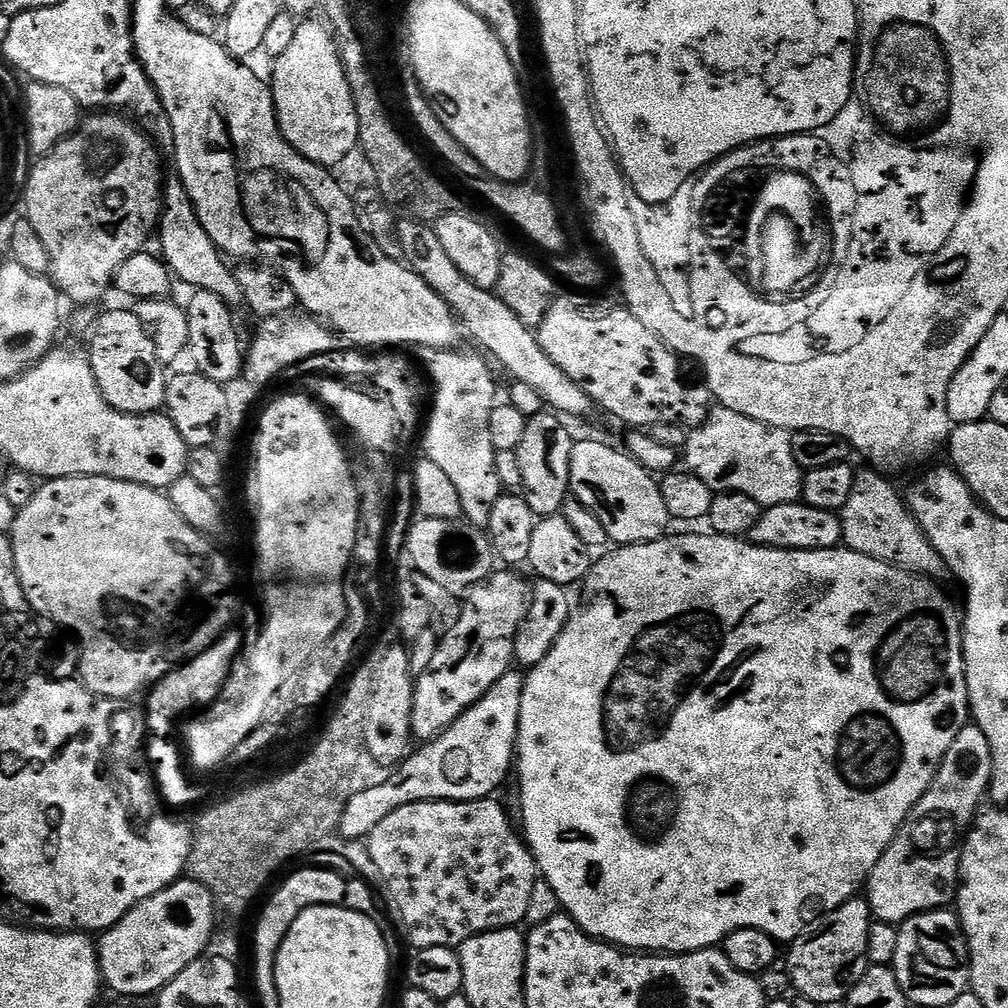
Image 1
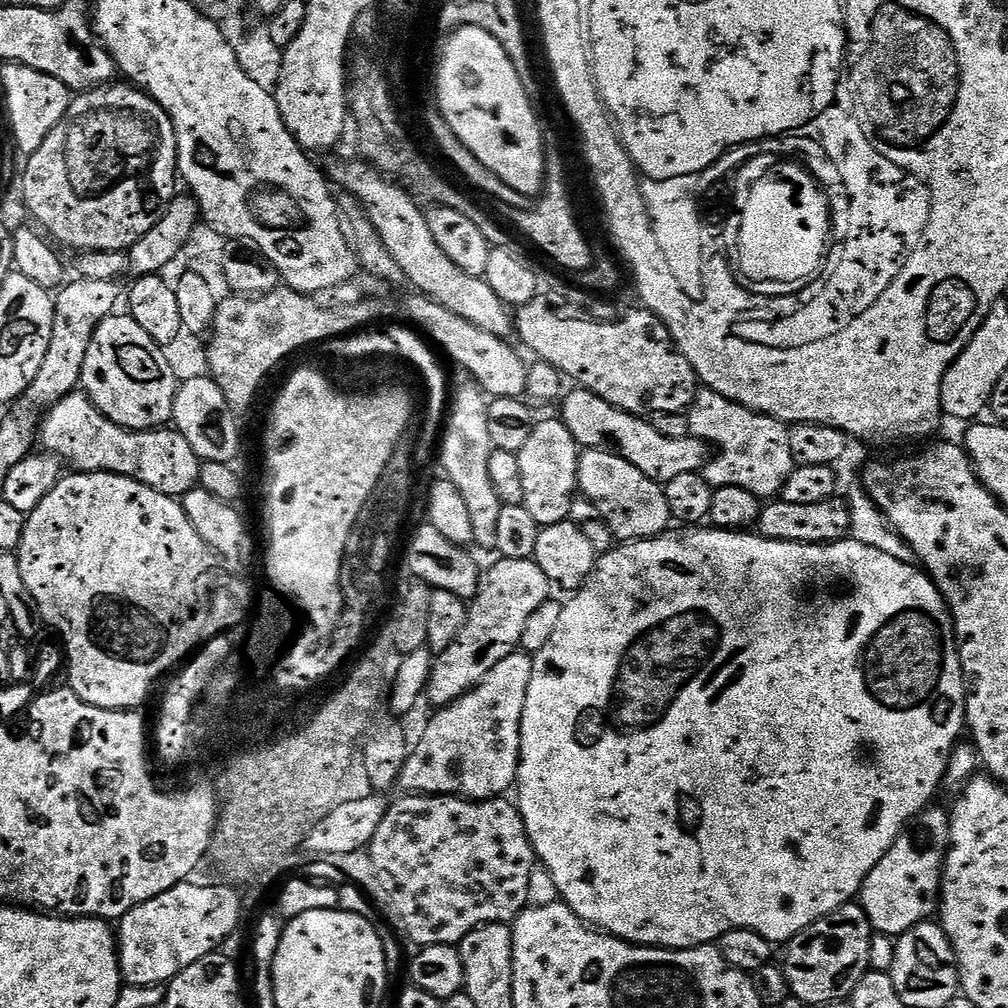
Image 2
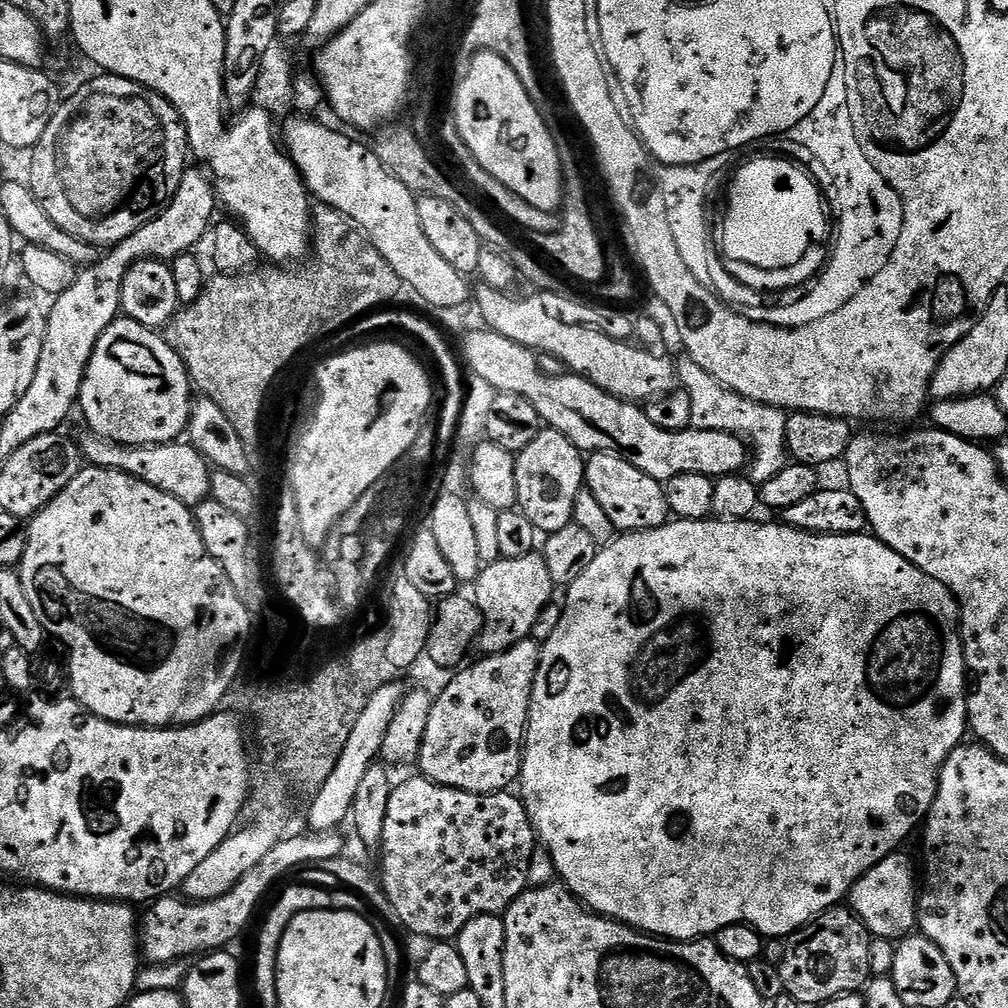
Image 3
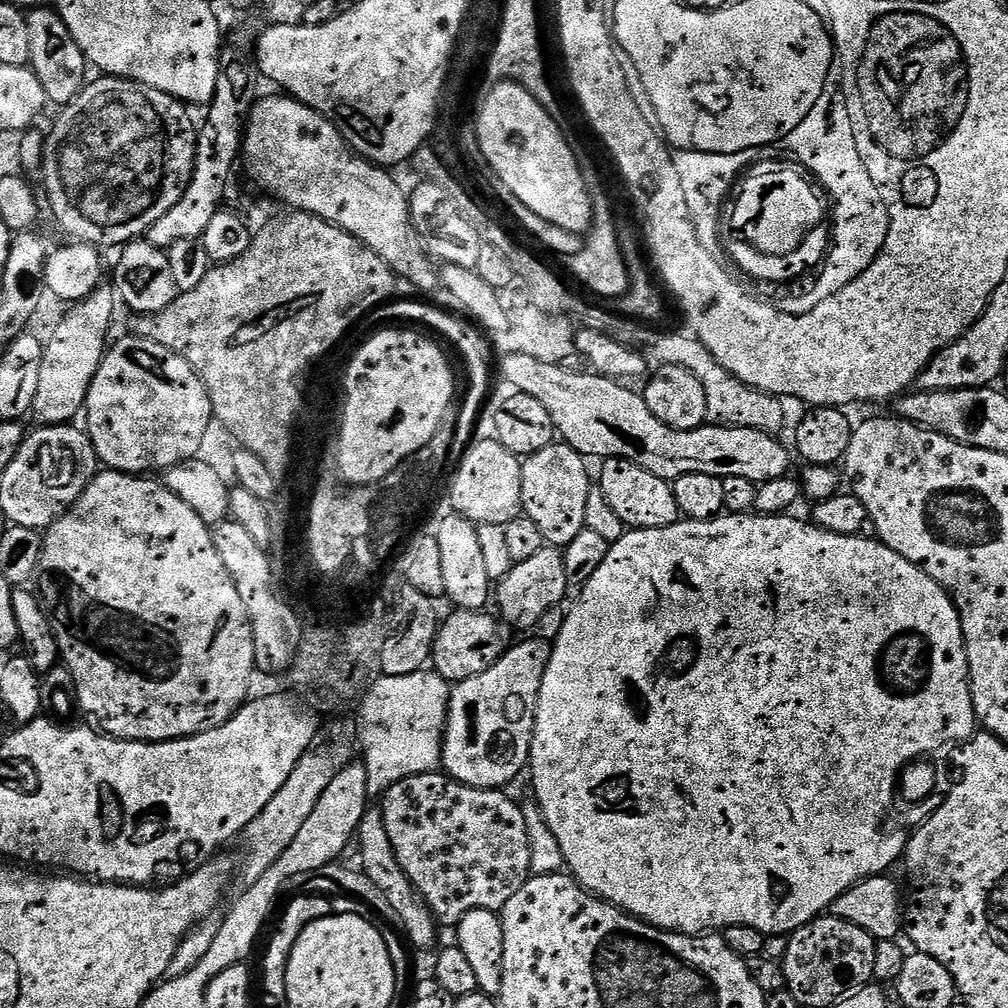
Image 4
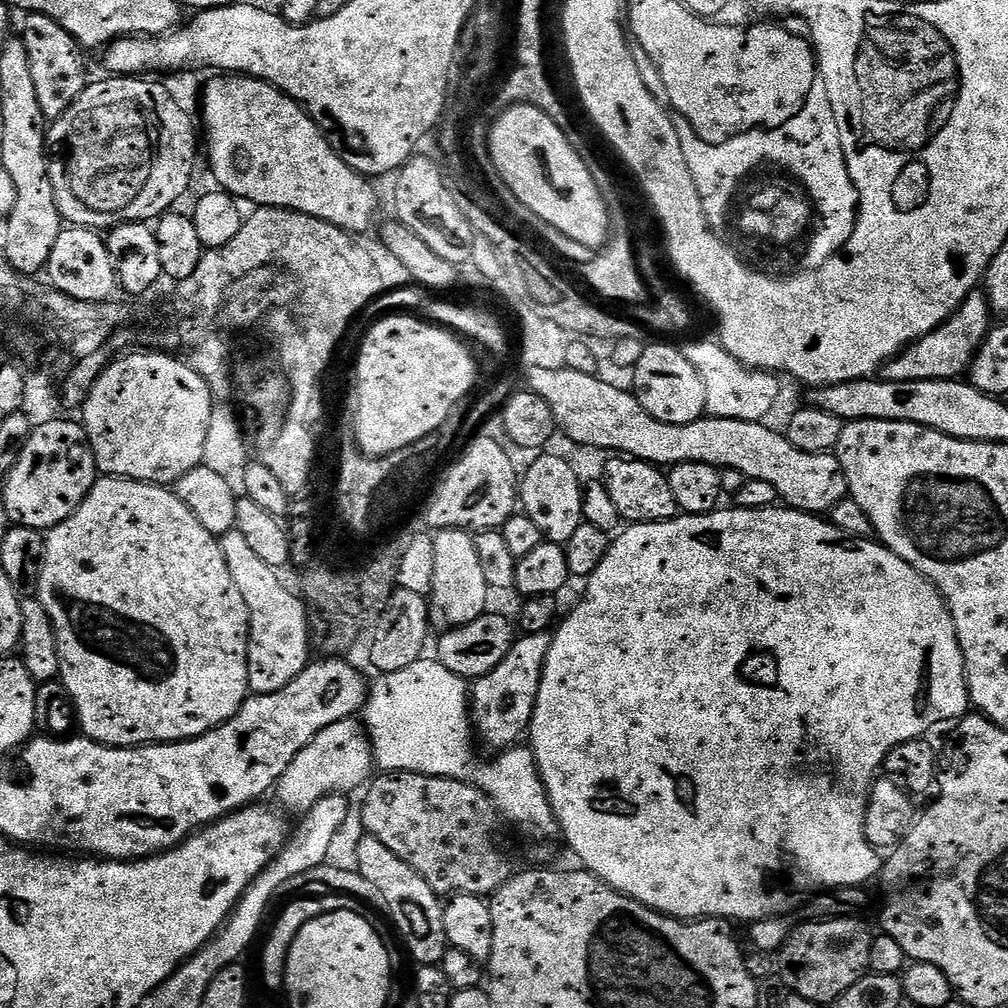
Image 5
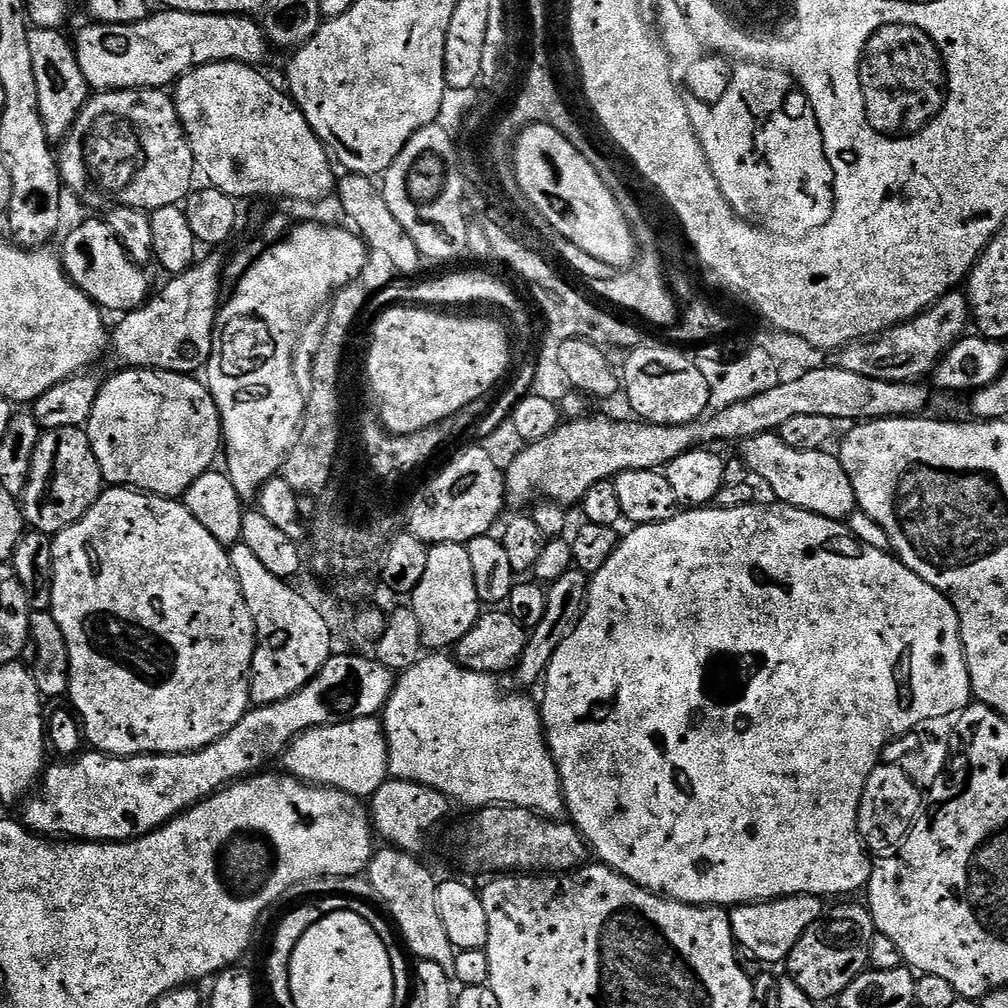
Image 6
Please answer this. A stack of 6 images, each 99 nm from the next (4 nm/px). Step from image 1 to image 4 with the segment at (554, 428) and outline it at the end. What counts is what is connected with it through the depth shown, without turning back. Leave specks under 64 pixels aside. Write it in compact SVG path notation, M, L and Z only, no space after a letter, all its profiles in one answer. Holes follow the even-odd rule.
M554 442L546 450L527 457L521 463L523 515L535 522L542 534L545 545L563 550L582 534L586 522L586 498L590 481L585 457L563 442Z

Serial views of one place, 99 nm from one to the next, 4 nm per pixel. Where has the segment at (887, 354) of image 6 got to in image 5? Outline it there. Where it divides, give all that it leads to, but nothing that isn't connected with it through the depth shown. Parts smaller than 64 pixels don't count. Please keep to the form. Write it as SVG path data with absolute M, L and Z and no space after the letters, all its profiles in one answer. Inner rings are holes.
M980 290L972 291L968 293L966 299L960 301L960 305L945 324L938 325L930 334L918 338L884 364L883 379L890 382L959 380L971 369L972 360L984 339L988 337L993 324L994 313L988 304L987 295Z

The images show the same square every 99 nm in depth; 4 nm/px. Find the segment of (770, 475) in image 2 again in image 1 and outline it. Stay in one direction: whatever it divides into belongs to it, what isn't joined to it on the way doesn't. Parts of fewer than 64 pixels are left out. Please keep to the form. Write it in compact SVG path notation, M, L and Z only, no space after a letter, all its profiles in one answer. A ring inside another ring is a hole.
M716 406L709 411L702 424L697 424L688 432L688 440L682 449L682 464L687 471L694 473L712 493L737 492L746 494L746 498L754 498L761 509L794 504L800 500L800 482L802 469L794 462L792 449L792 433L786 428L775 428L766 422L758 422L754 418L746 418L746 414L738 414L723 406Z

